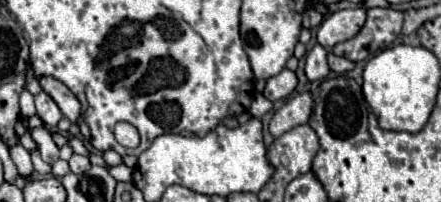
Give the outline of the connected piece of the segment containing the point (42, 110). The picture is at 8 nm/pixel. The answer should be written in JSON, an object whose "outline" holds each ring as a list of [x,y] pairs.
{"outline":[[[43,91],[39,95],[35,95],[35,107],[37,107],[37,115],[47,125],[53,125],[55,127],[59,123],[59,119],[63,117],[61,109],[57,107],[57,103],[47,93],[43,93]]]}

